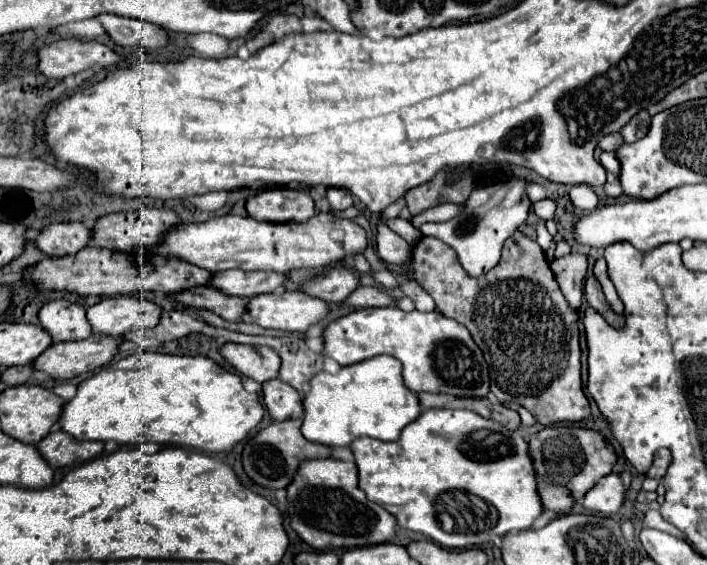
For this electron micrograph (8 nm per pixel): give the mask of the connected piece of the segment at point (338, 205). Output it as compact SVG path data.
M328 189L326 199L328 199L328 203L330 203L330 207L334 211L344 211L344 209L352 207L352 203L354 203L352 195L348 191L344 191L344 189Z

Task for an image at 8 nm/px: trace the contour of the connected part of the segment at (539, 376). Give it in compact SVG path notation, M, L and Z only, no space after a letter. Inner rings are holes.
M516 231L506 239L500 263L482 277L470 277L462 271L456 251L436 237L422 237L414 245L414 257L408 265L414 273L414 281L436 301L436 309L462 323L474 343L482 349L490 369L490 391L502 403L516 403L528 409L540 425L554 423L578 423L590 415L590 403L582 391L580 379L580 331L578 313L568 307L556 277L546 261L544 251L536 241Z

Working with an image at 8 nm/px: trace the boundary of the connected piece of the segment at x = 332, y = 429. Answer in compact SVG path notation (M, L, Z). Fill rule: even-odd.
M390 355L366 359L352 367L342 367L330 375L322 371L310 379L310 391L302 399L304 419L302 435L320 445L348 447L356 437L368 435L380 441L396 441L402 427L414 421L420 413L418 397L404 387L400 361Z

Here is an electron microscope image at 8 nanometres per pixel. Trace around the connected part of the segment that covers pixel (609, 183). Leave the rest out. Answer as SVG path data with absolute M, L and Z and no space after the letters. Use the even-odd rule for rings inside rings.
M608 173L608 179L606 179L606 183L604 183L604 191L606 191L606 195L610 195L610 197L620 197L620 195L624 195L618 177L612 175L612 173Z

